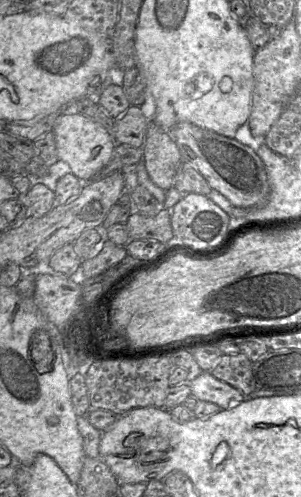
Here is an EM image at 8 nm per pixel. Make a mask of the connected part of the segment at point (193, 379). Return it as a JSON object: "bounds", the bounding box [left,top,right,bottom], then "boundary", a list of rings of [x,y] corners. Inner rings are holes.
{"bounds":[189,372,245,410],"boundary":[[[201,372],[198,375],[189,374],[189,385],[192,396],[199,401],[214,403],[221,410],[236,406],[245,399],[239,390],[216,379],[210,372]]]}

